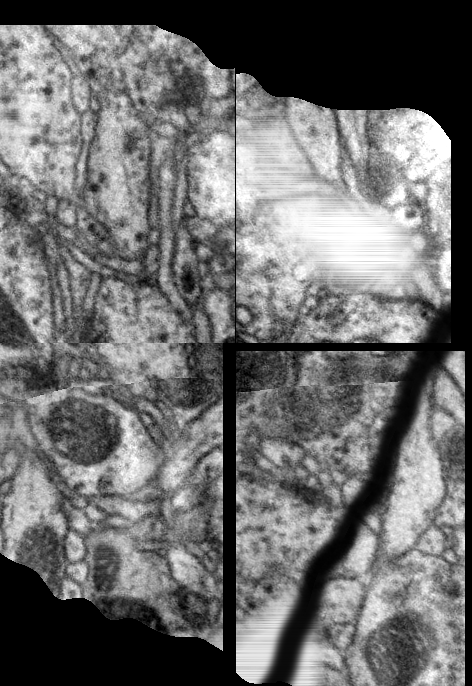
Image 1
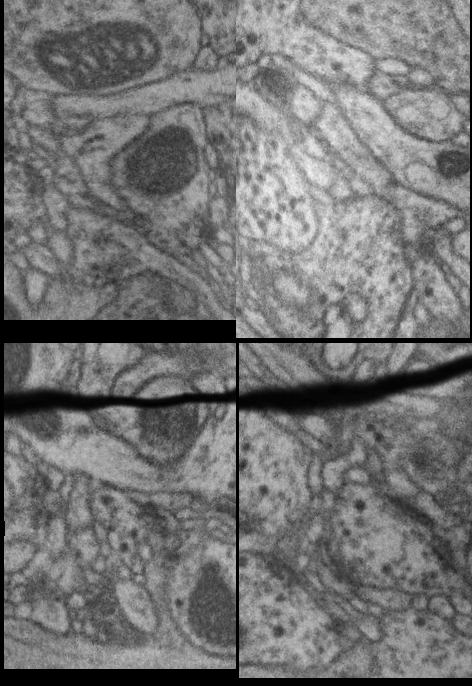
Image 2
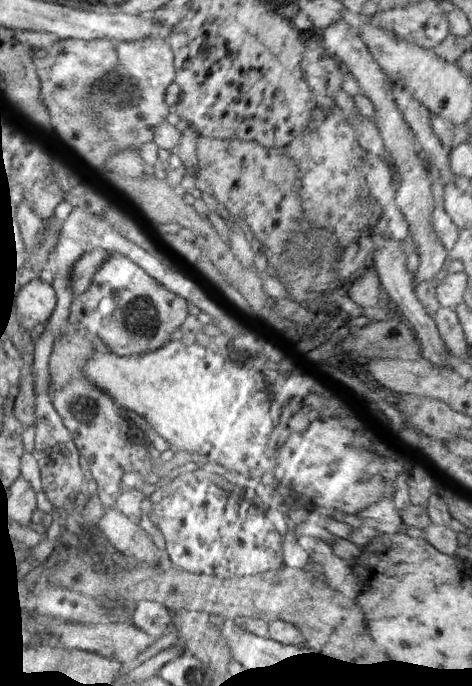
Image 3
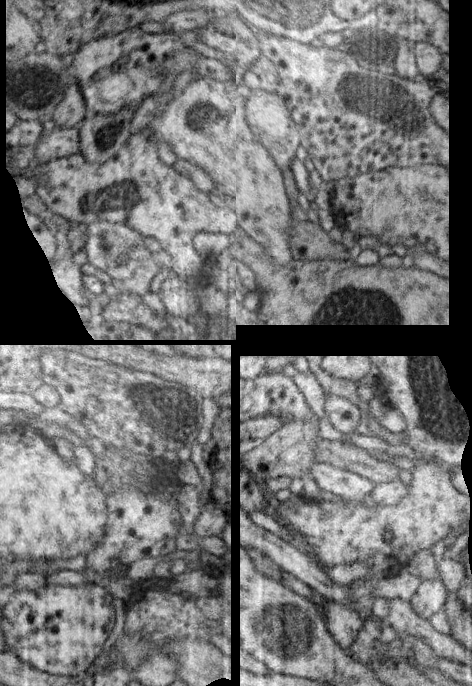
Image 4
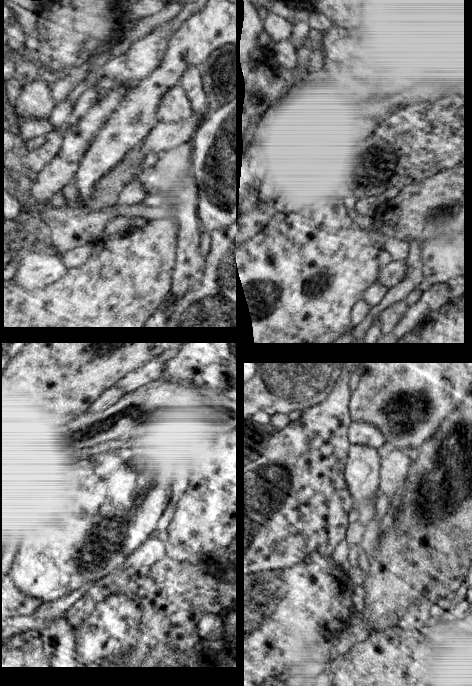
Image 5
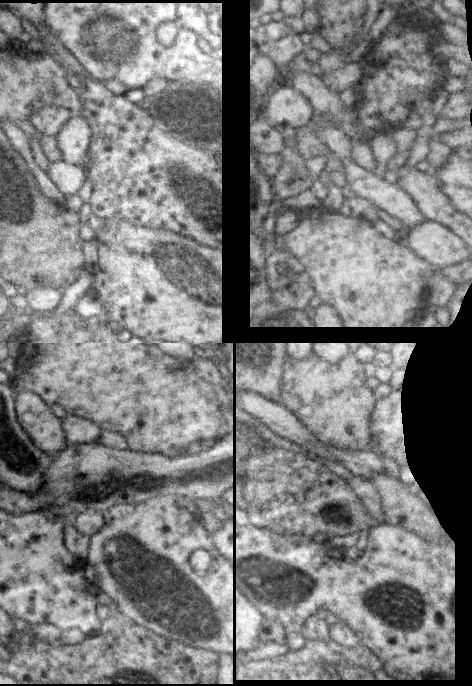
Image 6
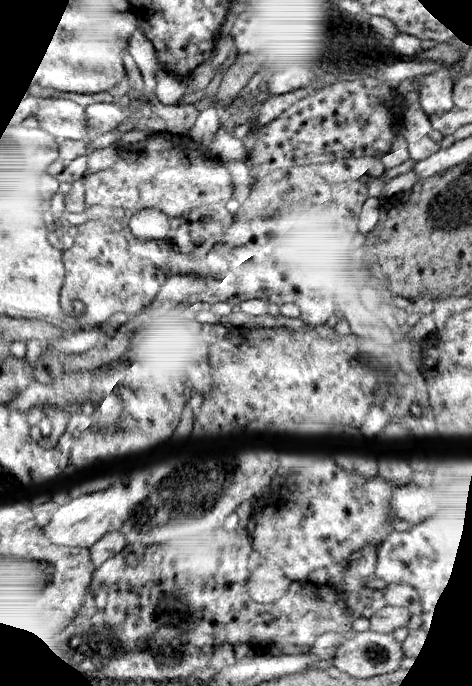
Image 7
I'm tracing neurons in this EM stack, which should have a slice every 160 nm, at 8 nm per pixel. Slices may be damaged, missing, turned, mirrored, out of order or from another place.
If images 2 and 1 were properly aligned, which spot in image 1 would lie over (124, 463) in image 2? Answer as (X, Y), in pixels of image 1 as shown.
(42, 458)

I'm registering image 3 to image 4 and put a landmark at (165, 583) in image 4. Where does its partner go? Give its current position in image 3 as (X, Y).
(339, 545)

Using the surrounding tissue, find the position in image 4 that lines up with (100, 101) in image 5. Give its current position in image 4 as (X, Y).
(276, 373)

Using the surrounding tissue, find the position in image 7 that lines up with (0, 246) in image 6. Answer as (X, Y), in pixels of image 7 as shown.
(441, 265)

